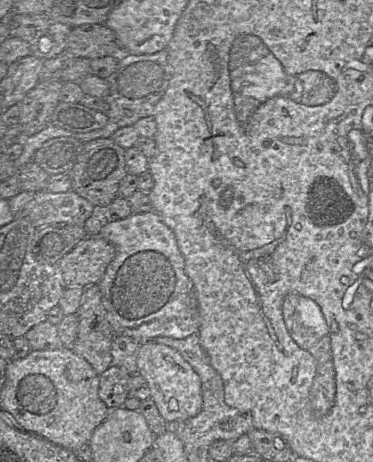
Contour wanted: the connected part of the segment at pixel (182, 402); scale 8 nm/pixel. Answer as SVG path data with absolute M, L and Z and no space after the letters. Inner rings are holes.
M152 340L141 344L137 355L137 373L145 379L150 398L165 422L188 420L202 410L200 377L175 349Z

